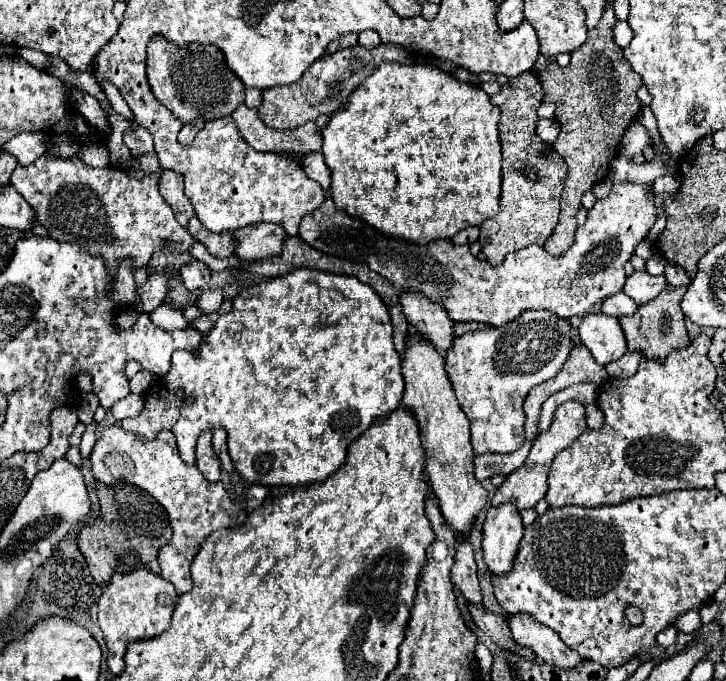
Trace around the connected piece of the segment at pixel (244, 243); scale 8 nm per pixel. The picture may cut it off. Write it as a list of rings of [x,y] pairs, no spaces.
[[[256,224],[236,230],[236,256],[242,260],[260,260],[280,256],[286,238],[282,224]]]

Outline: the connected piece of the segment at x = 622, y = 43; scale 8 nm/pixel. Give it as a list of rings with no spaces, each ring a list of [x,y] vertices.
[[[618,21],[613,28],[613,37],[616,44],[622,49],[628,46],[633,32],[626,21]]]

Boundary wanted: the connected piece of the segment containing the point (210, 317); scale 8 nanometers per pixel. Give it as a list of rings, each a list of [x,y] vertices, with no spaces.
[[[213,312],[208,314],[206,319],[203,321],[193,321],[193,327],[195,327],[200,333],[207,334],[214,326],[218,320],[220,314],[218,312]]]

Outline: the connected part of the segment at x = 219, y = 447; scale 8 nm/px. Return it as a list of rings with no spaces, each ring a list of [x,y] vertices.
[[[216,426],[212,430],[212,446],[214,446],[214,452],[218,454],[218,458],[222,462],[222,468],[232,472],[234,466],[232,466],[232,460],[228,456],[228,450],[226,450],[226,430],[222,426]]]

